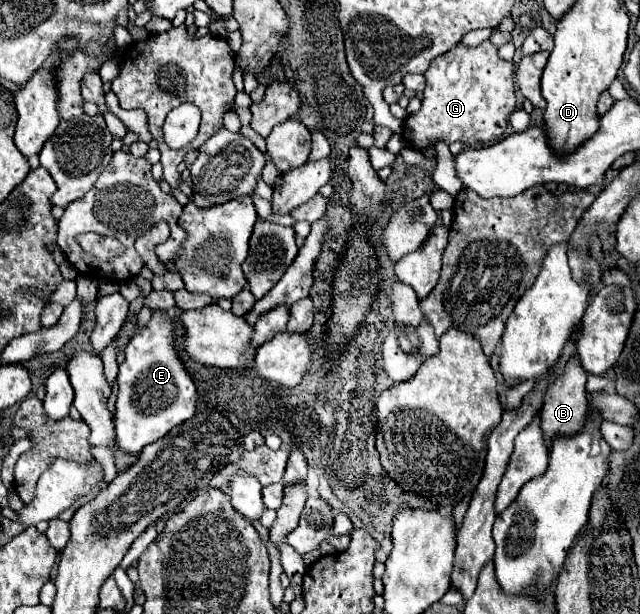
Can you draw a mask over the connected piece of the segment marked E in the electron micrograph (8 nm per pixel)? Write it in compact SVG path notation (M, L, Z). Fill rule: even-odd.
M155 311L147 327L135 335L127 349L125 361L119 365L119 395L115 413L117 445L127 453L141 453L141 449L157 439L165 437L173 427L191 419L197 407L197 387L191 375L185 371L179 355L173 347L171 321Z

